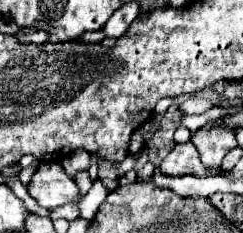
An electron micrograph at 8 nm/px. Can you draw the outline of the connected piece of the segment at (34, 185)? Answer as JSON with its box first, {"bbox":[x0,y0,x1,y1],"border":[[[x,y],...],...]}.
{"bbox":[27,162,79,208],"border":[[[55,162],[39,164],[27,190],[43,208],[55,208],[79,200],[77,182]]]}

